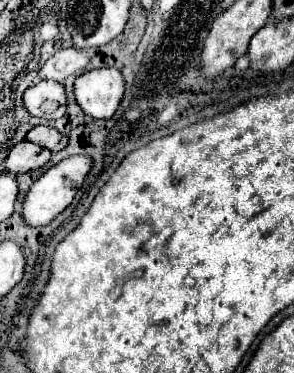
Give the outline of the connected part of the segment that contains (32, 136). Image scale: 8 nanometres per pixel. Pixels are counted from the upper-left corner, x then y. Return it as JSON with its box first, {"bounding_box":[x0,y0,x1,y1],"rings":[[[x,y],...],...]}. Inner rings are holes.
{"bounding_box":[25,126,69,154],"rings":[[[35,126],[35,128],[31,128],[27,132],[25,140],[33,142],[33,144],[39,144],[39,146],[43,146],[43,148],[47,148],[47,150],[51,150],[55,154],[55,152],[65,148],[69,138],[65,134],[61,134],[59,130],[51,128],[51,126]]]}

